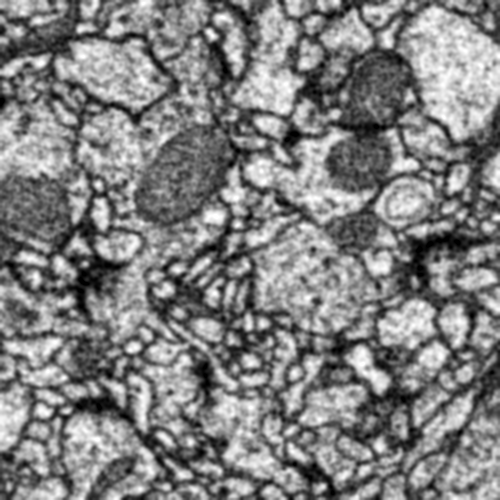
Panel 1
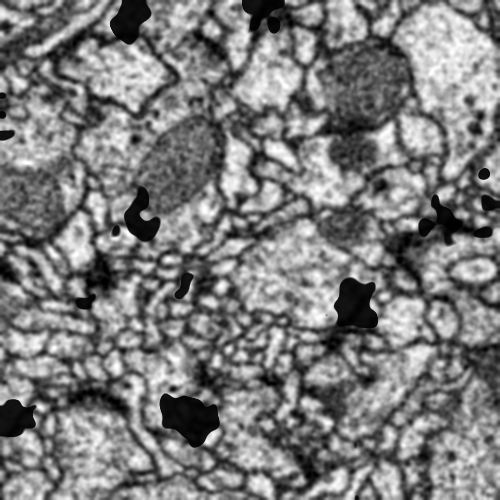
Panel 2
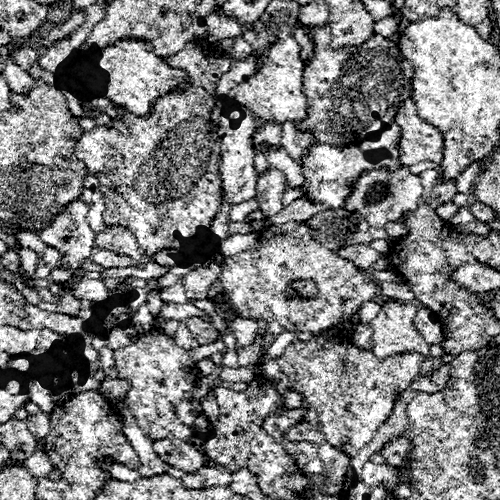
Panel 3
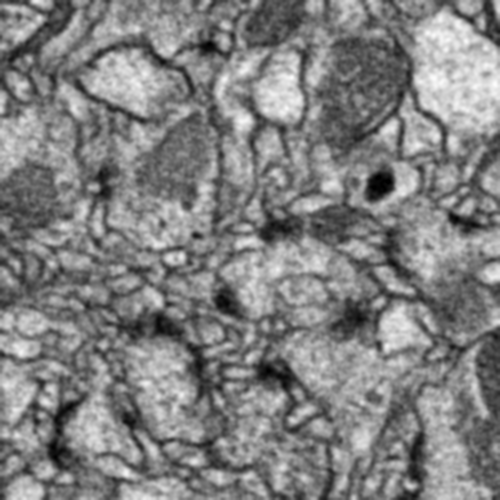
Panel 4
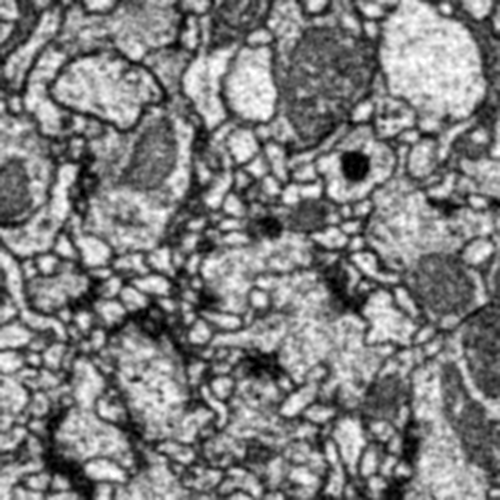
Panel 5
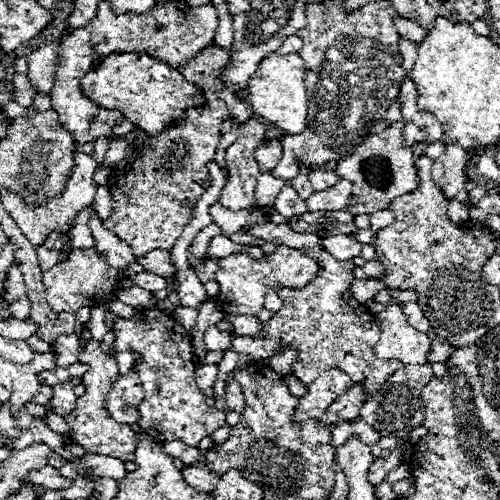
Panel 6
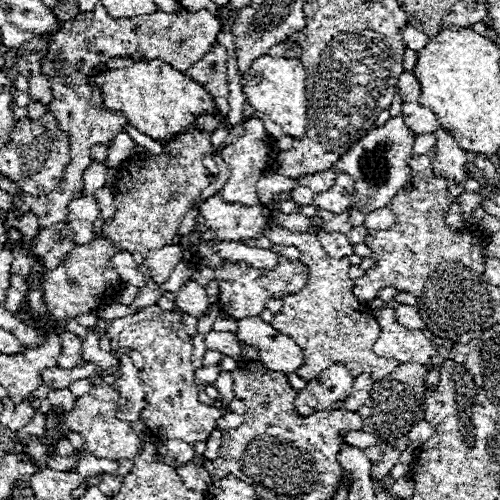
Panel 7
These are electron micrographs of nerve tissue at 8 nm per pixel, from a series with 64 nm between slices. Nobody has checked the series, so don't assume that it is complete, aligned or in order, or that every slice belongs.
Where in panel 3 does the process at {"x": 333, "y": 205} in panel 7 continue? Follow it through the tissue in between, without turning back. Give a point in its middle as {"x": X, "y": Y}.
{"x": 303, "y": 209}

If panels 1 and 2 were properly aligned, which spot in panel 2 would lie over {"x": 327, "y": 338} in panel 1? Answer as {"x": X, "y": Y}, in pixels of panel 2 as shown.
{"x": 321, "y": 332}

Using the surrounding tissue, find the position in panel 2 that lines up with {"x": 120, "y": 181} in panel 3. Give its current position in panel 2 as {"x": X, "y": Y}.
{"x": 122, "y": 183}

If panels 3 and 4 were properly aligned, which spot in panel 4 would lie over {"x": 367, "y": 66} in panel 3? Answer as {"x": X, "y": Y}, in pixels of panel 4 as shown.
{"x": 365, "y": 61}

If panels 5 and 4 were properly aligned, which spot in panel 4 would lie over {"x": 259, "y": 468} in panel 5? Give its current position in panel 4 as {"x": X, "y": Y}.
{"x": 265, "y": 474}

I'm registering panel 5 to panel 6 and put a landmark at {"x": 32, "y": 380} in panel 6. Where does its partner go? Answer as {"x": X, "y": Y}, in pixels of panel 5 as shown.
{"x": 21, "y": 389}

